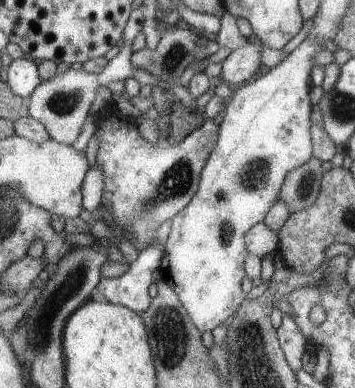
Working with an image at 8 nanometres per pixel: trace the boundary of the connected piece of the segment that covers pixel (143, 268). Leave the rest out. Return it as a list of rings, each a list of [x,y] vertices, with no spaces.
[[[170,219],[161,224],[157,229],[156,244],[149,244],[148,247],[138,251],[136,258],[128,265],[123,275],[114,278],[101,278],[97,287],[93,289],[91,299],[95,301],[106,301],[112,304],[125,306],[136,314],[144,312],[148,308],[149,295],[147,287],[151,283],[151,271],[160,267],[160,259],[164,256],[164,243],[168,239]]]

